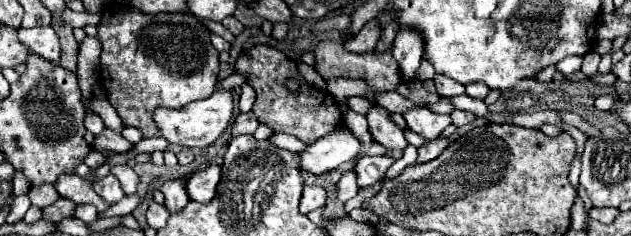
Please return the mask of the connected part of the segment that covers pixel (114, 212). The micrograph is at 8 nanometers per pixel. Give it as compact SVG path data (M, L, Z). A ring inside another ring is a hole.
M125 195L120 202L116 203L104 212L98 213L98 218L110 218L115 216L123 216L130 214L141 201L141 198L136 195Z

